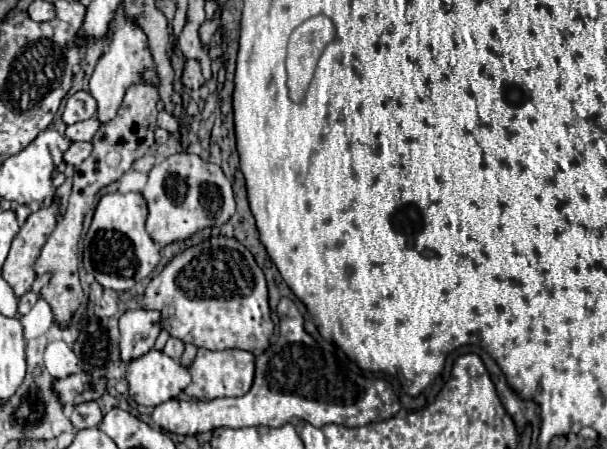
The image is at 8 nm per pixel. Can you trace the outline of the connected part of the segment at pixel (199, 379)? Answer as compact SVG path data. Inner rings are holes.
M200 348L196 354L196 360L188 368L188 372L192 374L192 384L186 388L188 396L194 396L198 400L214 400L220 396L242 396L252 386L252 378L255 374L255 357L252 356L252 352L246 352L246 350L212 352L212 350Z

